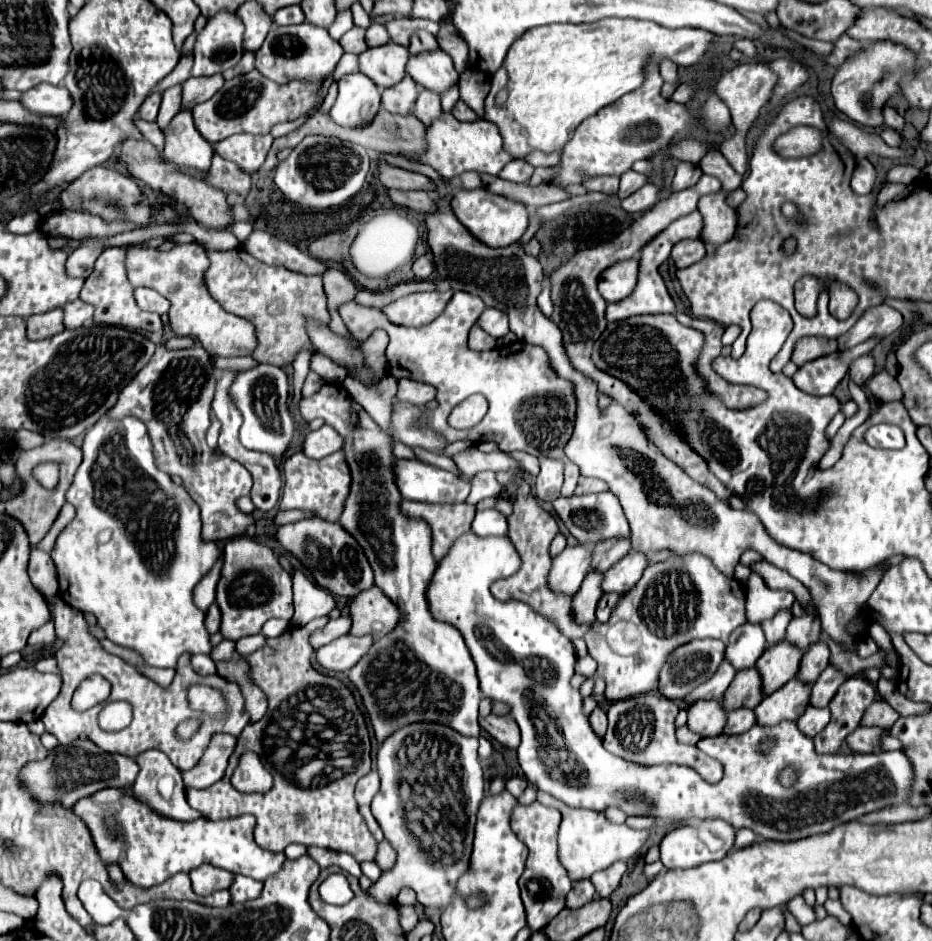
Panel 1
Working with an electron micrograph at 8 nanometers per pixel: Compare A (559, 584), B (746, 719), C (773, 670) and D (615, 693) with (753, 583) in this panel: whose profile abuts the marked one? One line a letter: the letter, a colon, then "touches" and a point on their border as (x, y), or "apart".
A: apart
B: apart
C: apart
D: touches (745, 603)

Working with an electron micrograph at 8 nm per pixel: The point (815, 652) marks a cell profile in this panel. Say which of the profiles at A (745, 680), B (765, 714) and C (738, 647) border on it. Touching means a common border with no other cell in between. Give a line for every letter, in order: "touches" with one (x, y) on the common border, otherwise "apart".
A: apart
B: touches (803, 681)
C: apart

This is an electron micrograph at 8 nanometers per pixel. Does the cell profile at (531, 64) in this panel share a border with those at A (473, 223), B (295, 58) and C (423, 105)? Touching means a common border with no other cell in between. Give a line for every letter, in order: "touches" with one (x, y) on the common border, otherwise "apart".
A: apart
B: apart
C: apart

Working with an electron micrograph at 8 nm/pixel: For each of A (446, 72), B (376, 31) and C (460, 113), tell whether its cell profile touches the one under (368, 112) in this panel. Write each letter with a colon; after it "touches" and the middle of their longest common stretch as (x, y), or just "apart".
A: apart
B: apart
C: apart

